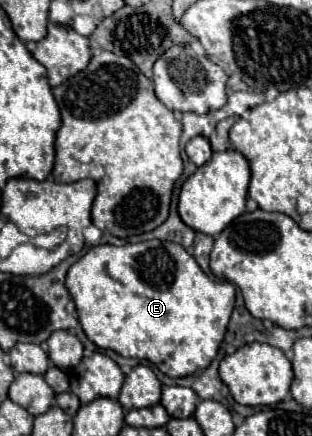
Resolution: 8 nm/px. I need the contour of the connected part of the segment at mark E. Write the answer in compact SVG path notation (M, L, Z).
M160 239L128 243L122 247L90 247L86 255L68 269L66 287L76 303L78 321L92 343L100 349L112 349L122 357L146 359L168 377L186 377L198 369L206 369L212 363L224 339L236 299L232 283L210 281L184 247Z

